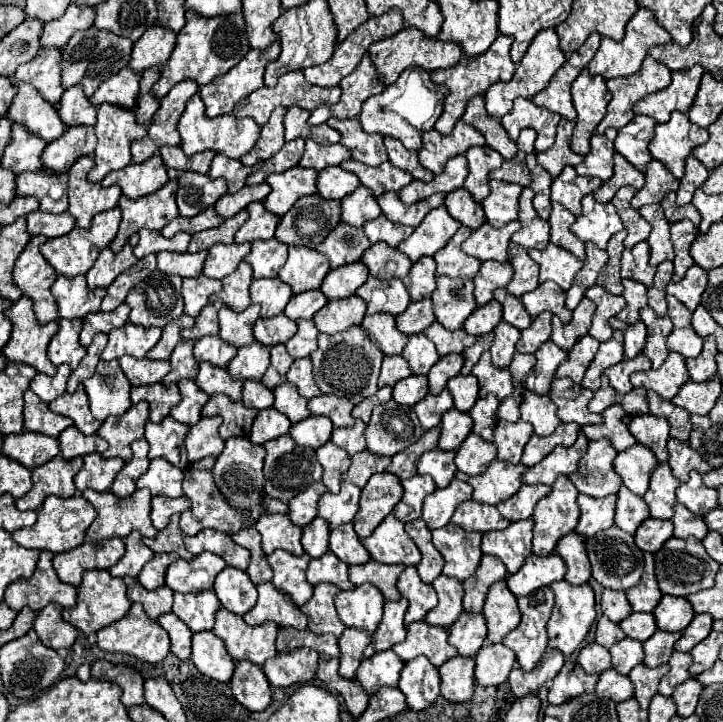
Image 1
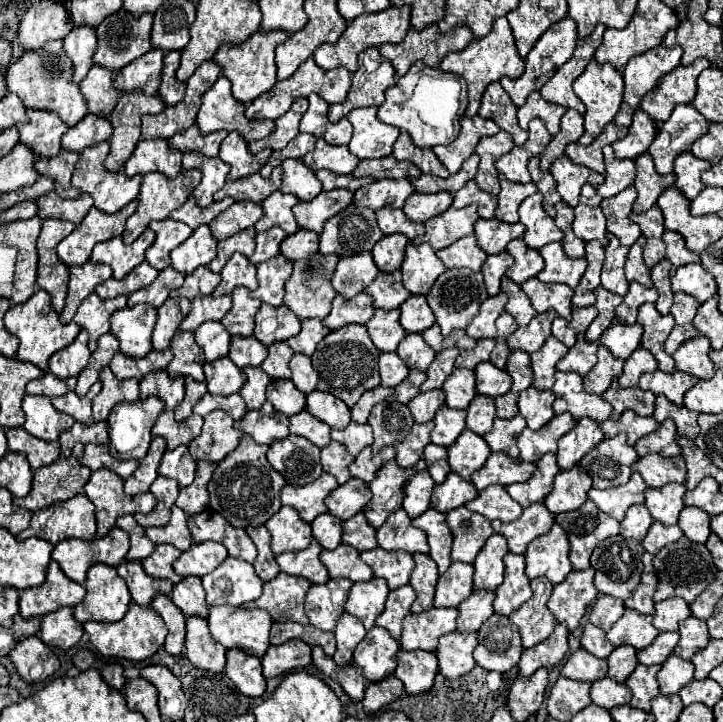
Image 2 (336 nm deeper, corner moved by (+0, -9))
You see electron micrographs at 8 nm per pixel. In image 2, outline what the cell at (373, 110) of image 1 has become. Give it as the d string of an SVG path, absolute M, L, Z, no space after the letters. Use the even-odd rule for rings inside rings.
M413 63L411 69L385 91L385 101L377 109L377 119L409 133L415 147L427 149L435 145L447 145L457 137L465 107L467 91L463 79L459 81L457 75L427 69L425 63Z

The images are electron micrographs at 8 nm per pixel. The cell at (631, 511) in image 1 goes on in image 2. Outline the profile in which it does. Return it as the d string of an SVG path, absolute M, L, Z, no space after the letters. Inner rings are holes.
M633 505L625 513L625 519L621 521L619 535L623 535L625 539L637 539L637 541L641 541L647 535L647 529L649 529L651 523L653 523L653 517L647 511L647 507L645 505Z

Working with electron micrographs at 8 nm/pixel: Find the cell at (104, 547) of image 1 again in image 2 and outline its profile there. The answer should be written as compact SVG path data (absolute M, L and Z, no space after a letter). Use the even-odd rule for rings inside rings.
M115 527L107 537L93 541L67 539L55 545L53 559L59 563L63 573L79 585L85 585L85 575L91 565L105 563L117 567L129 551L129 535Z

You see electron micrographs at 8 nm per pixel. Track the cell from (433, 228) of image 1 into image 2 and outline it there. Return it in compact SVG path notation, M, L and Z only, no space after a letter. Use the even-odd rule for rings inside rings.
M467 205L463 209L449 207L445 213L431 217L425 223L425 229L427 229L425 235L421 235L419 239L413 239L411 243L415 243L415 245L429 243L435 251L445 249L453 241L457 241L465 235L473 235L473 223L477 219L479 219L479 215L477 215L475 205Z

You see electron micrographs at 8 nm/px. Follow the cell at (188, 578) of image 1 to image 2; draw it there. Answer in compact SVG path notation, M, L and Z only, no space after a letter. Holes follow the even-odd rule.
M213 541L193 543L191 549L181 553L173 569L181 577L189 577L189 575L203 577L215 567L219 567L219 563L223 563L225 559L227 559L227 549L221 543L213 543Z

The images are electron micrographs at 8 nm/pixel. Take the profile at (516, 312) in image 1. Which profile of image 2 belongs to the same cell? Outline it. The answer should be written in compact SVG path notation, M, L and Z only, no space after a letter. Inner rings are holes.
M503 277L503 281L501 281L501 291L505 291L507 297L509 297L509 301L507 301L507 305L505 305L505 311L517 321L517 325L525 325L525 323L529 323L529 321L537 315L537 311L533 309L531 301L529 301L527 295L523 293L521 285L517 285L517 283L511 281L509 277Z

